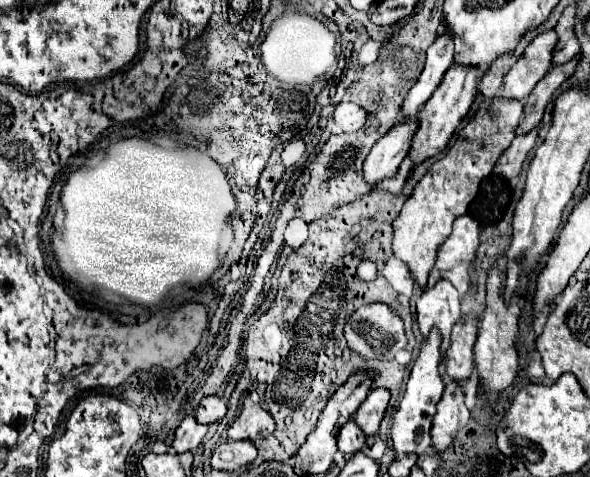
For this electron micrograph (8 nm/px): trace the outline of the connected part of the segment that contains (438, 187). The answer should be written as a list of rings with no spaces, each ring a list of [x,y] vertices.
[[[485,100],[471,122],[459,132],[449,152],[425,172],[425,176],[415,184],[413,194],[405,200],[393,222],[393,254],[409,266],[411,278],[421,290],[427,286],[427,276],[435,264],[439,242],[443,244],[443,240],[451,234],[453,220],[467,212],[467,206],[477,196],[481,182],[491,174],[497,158],[515,138],[515,128],[521,116],[523,106],[517,100]]]

